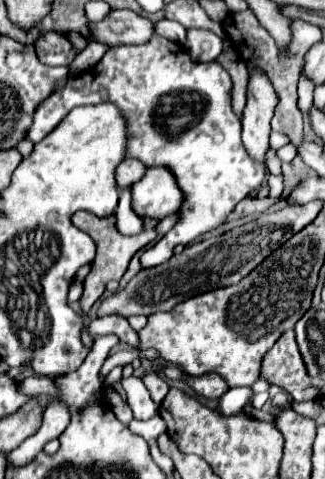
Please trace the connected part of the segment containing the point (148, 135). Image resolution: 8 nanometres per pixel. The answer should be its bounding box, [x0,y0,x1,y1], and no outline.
[25,36,265,268]

